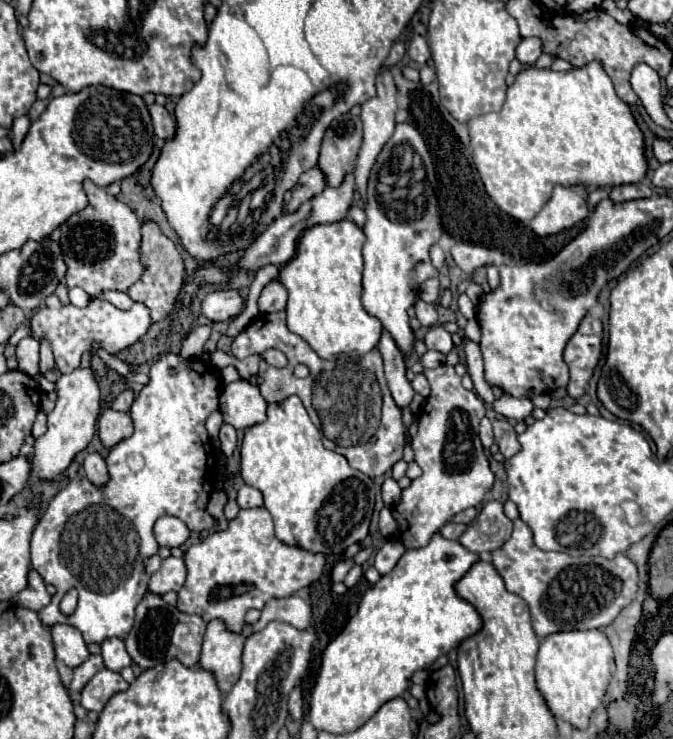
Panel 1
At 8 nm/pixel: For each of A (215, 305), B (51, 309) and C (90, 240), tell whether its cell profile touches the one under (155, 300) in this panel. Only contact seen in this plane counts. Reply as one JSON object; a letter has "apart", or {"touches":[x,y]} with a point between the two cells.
{"A":"apart","B":{"touches":[147,307]},"C":{"touches":[140,258]}}

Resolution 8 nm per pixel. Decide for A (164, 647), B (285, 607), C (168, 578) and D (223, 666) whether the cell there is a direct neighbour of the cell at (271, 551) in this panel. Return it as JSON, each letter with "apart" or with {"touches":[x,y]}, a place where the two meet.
{"A":{"touches":[191,614]},"B":{"touches":[279,597]},"C":{"touches":[186,574]},"D":{"touches":[225,625]}}

